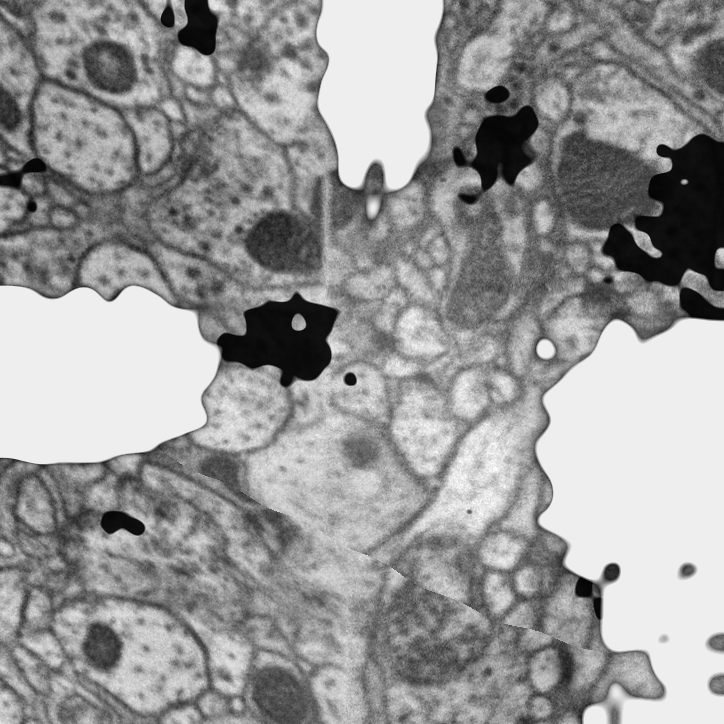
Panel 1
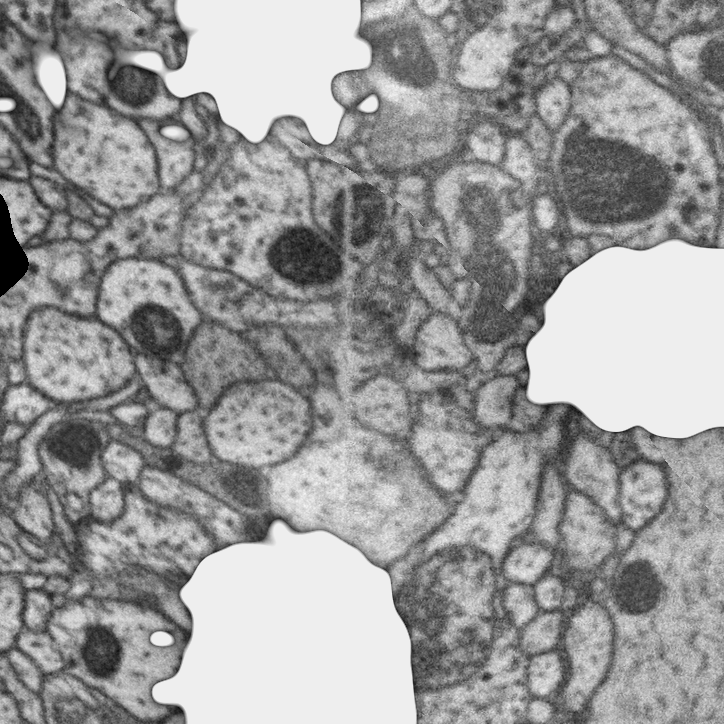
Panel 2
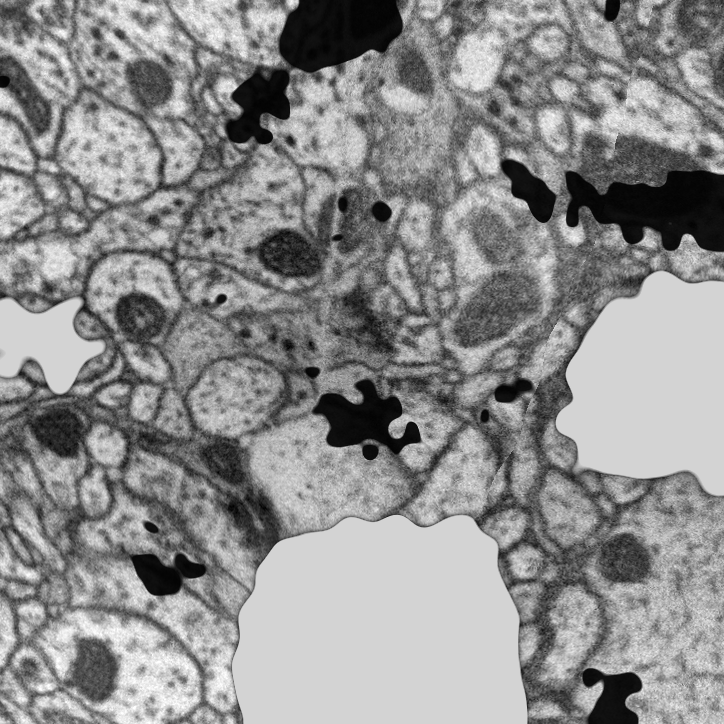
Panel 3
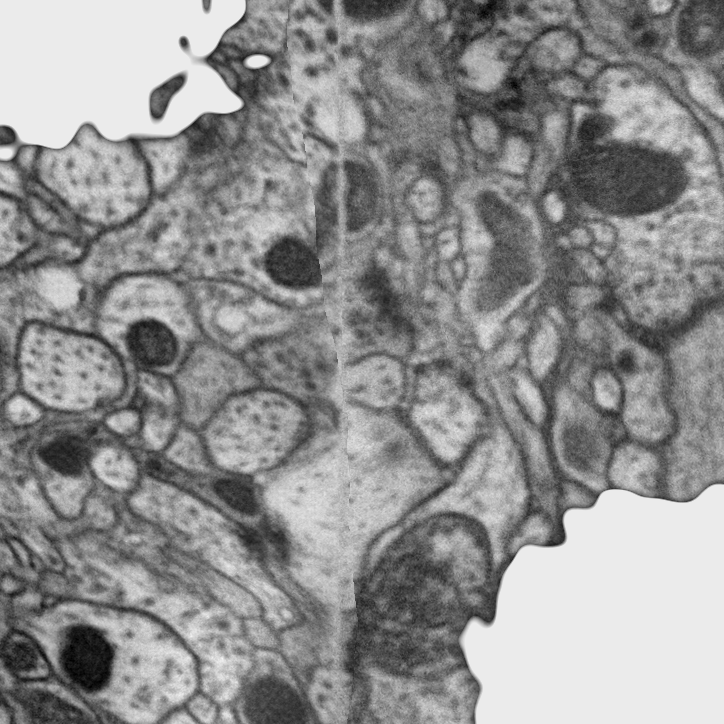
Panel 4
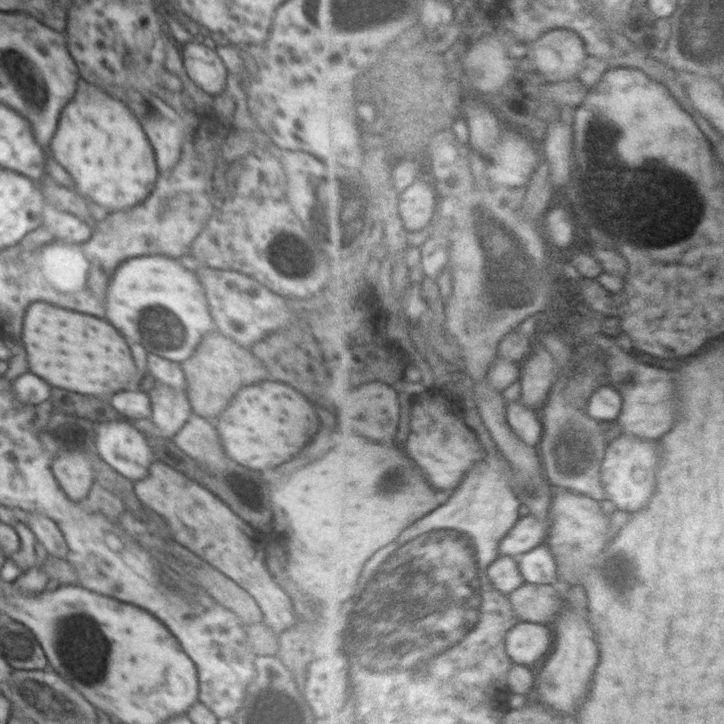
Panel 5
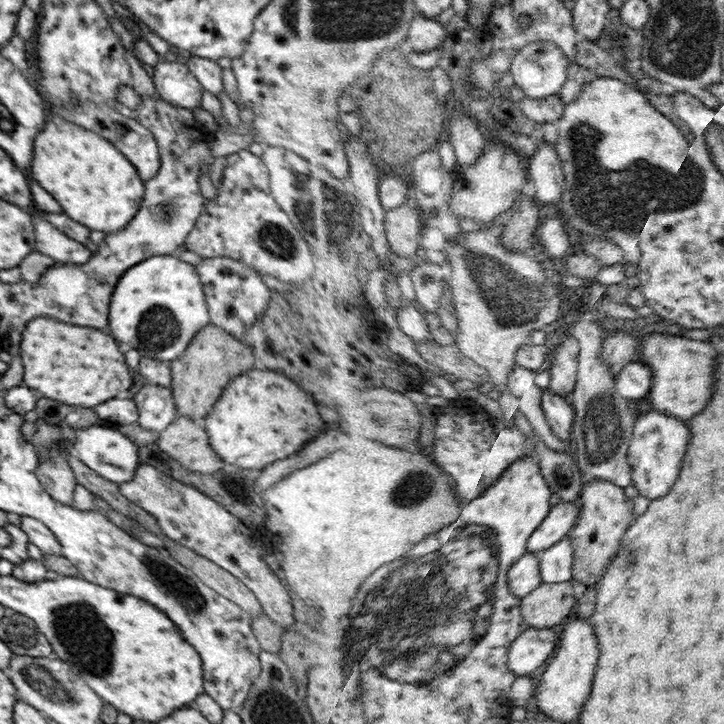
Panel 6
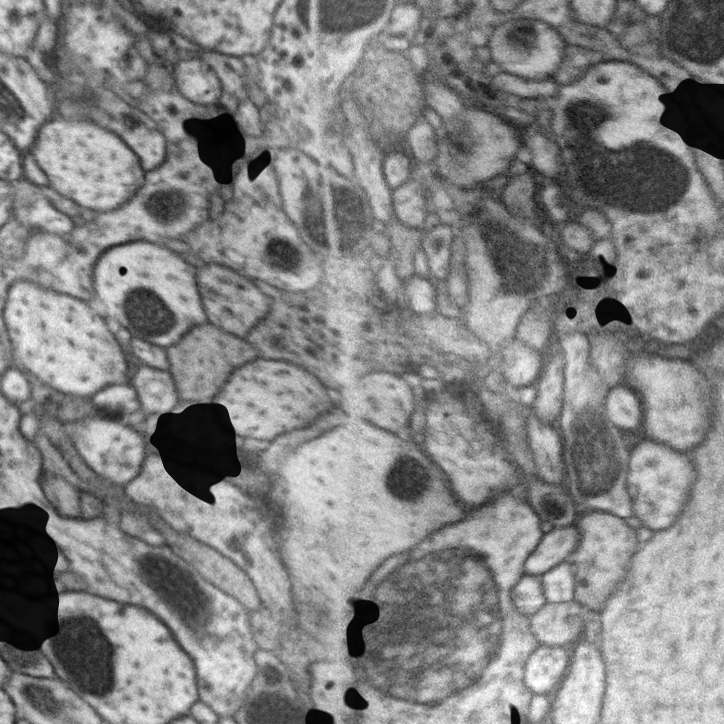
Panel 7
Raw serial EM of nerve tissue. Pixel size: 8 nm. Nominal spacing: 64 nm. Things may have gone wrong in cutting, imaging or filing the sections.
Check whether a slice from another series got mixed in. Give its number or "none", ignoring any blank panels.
none

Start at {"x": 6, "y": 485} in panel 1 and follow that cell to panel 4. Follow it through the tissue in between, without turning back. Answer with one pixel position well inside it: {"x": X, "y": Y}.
{"x": 1, "y": 551}

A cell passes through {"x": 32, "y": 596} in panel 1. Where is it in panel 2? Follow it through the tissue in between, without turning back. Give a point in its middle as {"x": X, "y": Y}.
{"x": 38, "y": 609}

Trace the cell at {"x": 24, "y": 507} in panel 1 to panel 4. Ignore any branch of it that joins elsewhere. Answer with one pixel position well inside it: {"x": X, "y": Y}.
{"x": 38, "y": 542}

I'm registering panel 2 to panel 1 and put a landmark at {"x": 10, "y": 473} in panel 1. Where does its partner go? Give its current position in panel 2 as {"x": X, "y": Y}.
{"x": 9, "y": 477}

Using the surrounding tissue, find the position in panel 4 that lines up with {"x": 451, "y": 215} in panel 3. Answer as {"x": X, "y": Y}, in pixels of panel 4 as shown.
{"x": 454, "y": 190}

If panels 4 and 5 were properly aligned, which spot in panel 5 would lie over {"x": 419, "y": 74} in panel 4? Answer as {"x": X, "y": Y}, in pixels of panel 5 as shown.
{"x": 419, "y": 75}

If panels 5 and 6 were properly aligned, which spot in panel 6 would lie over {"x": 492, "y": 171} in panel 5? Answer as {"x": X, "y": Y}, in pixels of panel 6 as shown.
{"x": 476, "y": 200}

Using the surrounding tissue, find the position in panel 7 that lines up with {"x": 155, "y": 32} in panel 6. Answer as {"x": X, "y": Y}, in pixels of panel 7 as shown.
{"x": 176, "y": 29}

